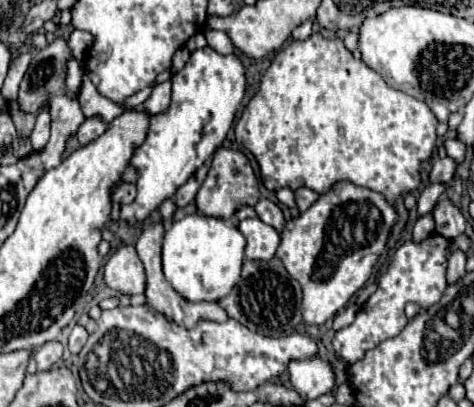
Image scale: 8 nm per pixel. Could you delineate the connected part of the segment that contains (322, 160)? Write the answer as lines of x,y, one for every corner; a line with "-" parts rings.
315,33
307,41
291,41
291,45
275,55
261,79
259,93
249,101
235,125
235,141
253,153
263,185
269,191
281,187
295,191
305,185
325,193
335,181
347,179
383,193
389,203
395,203
419,189
419,165
435,149
437,123
435,113
425,101
389,87
377,71
355,59
341,39
325,39
321,33

